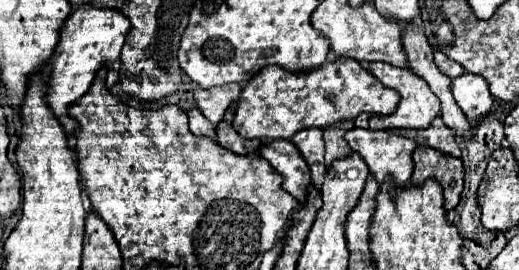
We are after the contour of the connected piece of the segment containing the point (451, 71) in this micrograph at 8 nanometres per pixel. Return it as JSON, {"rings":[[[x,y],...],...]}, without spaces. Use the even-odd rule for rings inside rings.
{"rings":[[[435,51],[435,65],[437,65],[437,69],[443,73],[443,75],[447,75],[447,77],[457,77],[457,75],[461,75],[461,73],[465,73],[463,71],[463,67],[459,65],[459,63],[455,63],[453,59],[449,59],[445,53],[441,53],[441,51]]]}

